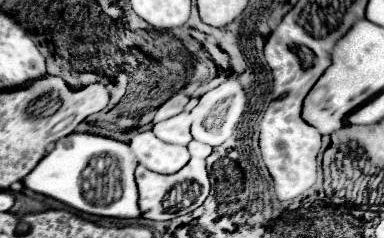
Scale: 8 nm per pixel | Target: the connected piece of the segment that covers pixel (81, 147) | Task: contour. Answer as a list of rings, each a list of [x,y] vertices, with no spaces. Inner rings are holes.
[[[72,132],[60,138],[54,150],[38,162],[38,166],[24,178],[24,186],[32,192],[60,200],[62,204],[96,216],[110,218],[138,218],[138,192],[134,182],[136,156],[132,148],[120,140]],[[92,160],[92,174],[90,174]]]

